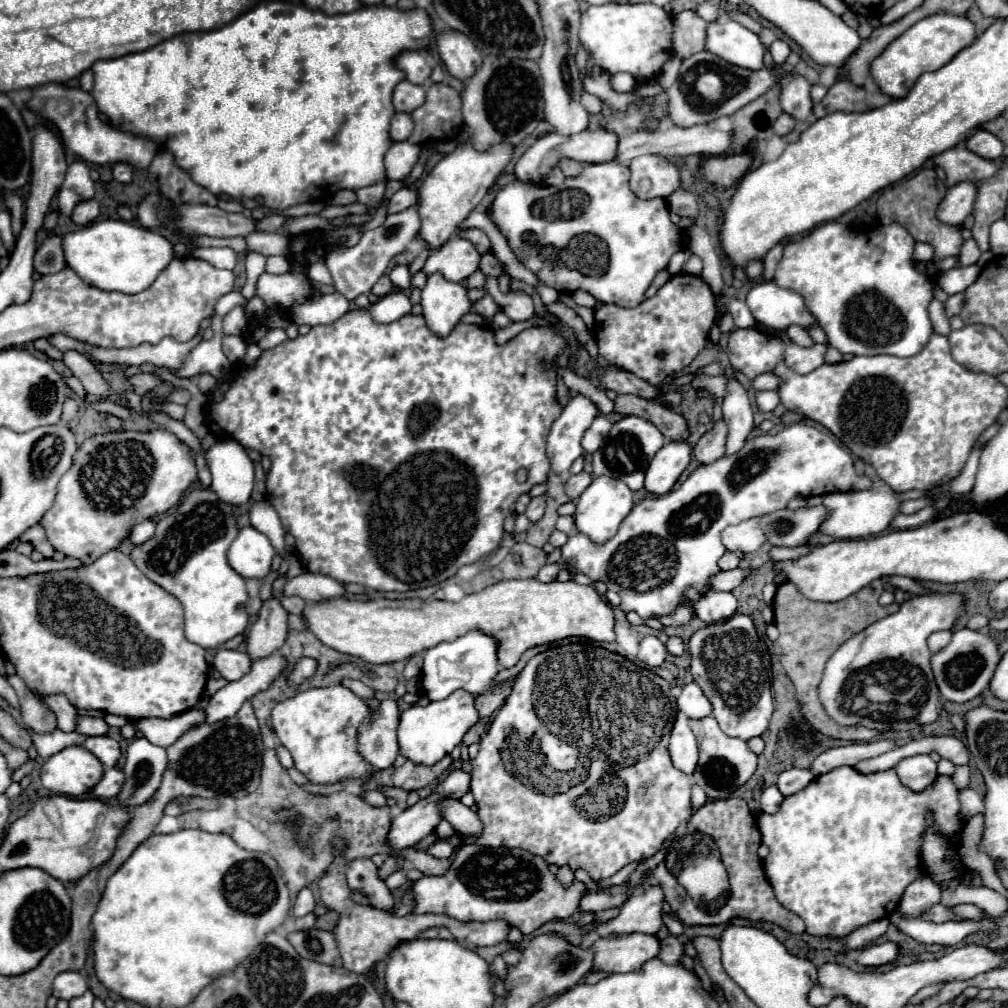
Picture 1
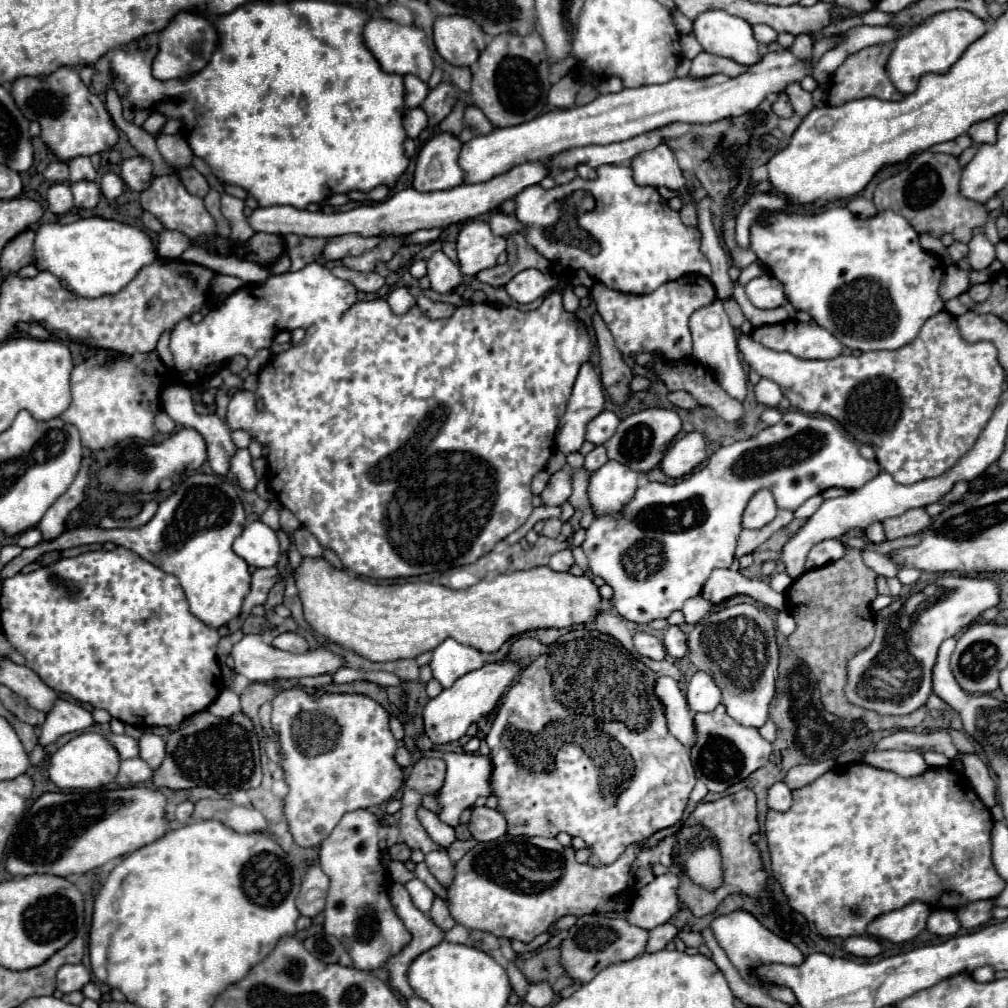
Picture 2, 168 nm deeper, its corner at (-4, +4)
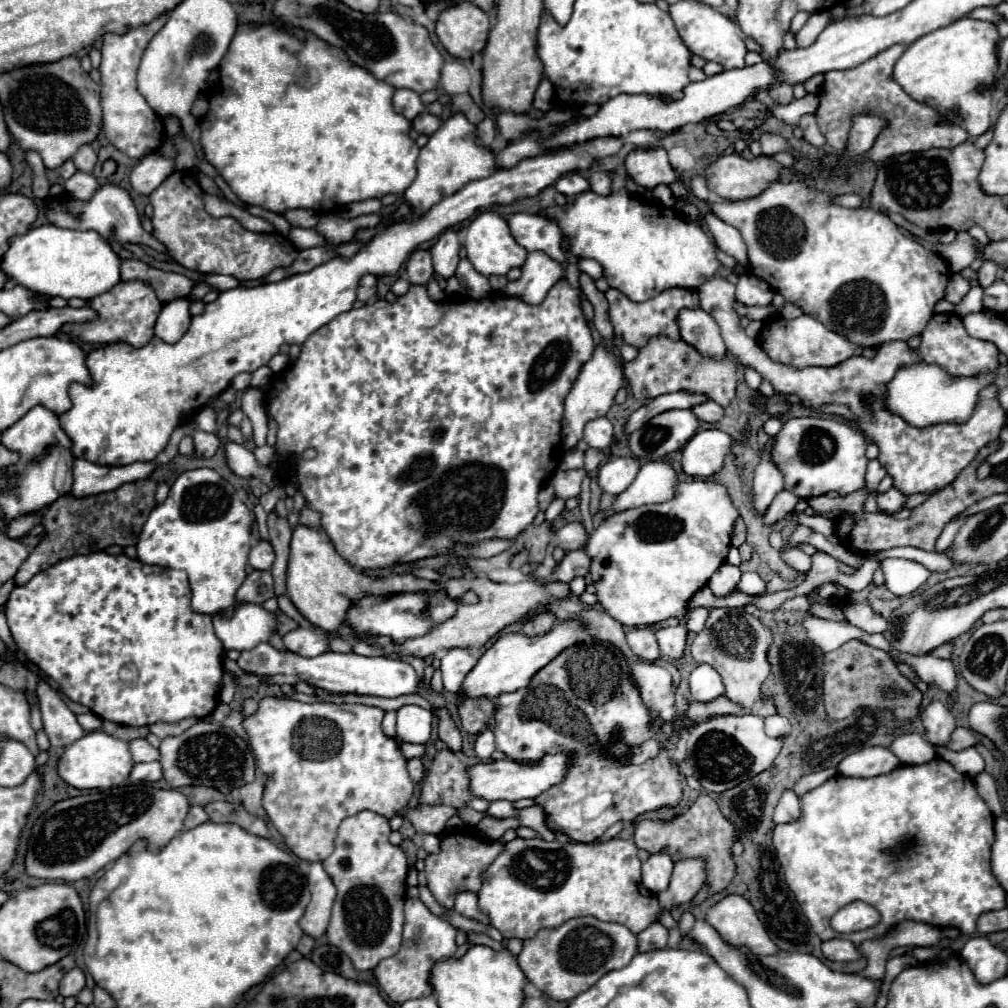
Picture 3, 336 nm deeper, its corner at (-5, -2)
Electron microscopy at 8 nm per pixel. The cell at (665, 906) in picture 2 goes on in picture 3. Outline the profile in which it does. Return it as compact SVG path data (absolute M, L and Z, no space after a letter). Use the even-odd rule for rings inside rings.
M681 859L675 863L669 889L659 897L661 907L669 909L675 903L685 903L695 897L695 893L705 883L705 859Z

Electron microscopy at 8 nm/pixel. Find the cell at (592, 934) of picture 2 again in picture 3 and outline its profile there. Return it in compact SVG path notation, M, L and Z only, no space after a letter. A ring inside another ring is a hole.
M581 917L581 919L569 919L561 927L539 931L533 939L525 939L517 961L527 979L545 995L549 995L555 1001L571 1001L579 993L595 985L605 973L625 967L635 953L637 953L637 937L627 927L619 923L603 923L595 917Z

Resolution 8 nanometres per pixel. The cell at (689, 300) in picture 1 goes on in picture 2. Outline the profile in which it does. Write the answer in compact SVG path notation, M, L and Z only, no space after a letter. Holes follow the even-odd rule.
M684 275L676 281L660 285L650 295L640 297L624 295L620 291L604 287L602 283L596 283L592 287L592 299L624 357L634 357L638 353L660 353L666 361L682 361L692 355L688 317L696 309L702 309L716 301L716 289L704 275Z

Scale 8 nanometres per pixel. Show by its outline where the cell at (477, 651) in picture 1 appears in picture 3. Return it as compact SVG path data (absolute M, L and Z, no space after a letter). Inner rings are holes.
M447 649L441 657L441 673L443 673L443 687L451 693L461 689L463 679L475 667L477 659L471 657L465 649Z

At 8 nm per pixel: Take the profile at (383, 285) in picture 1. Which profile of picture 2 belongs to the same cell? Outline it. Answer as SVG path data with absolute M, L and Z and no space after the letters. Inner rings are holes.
M330 267L330 271L340 277L340 279L346 279L346 281L352 281L356 285L356 289L360 291L366 291L366 293L376 293L380 291L384 285L386 285L386 279L378 273L366 273L366 275L360 275L360 273L354 273L354 271L348 271L344 267Z

